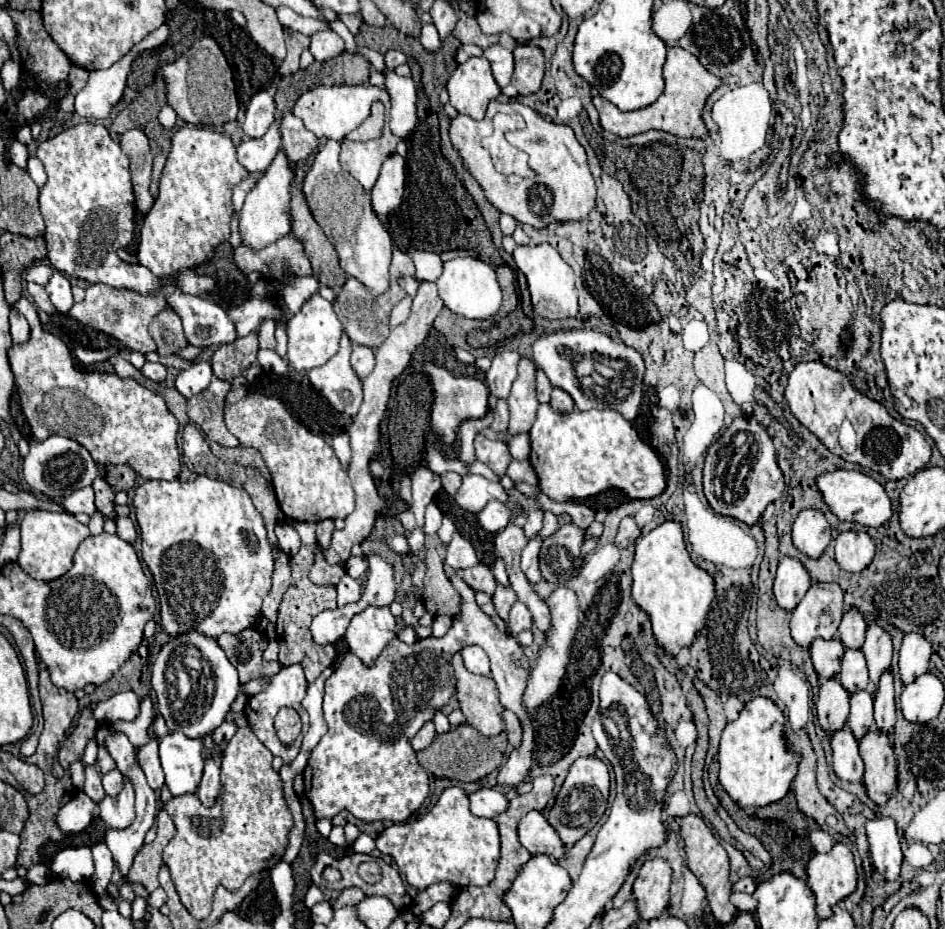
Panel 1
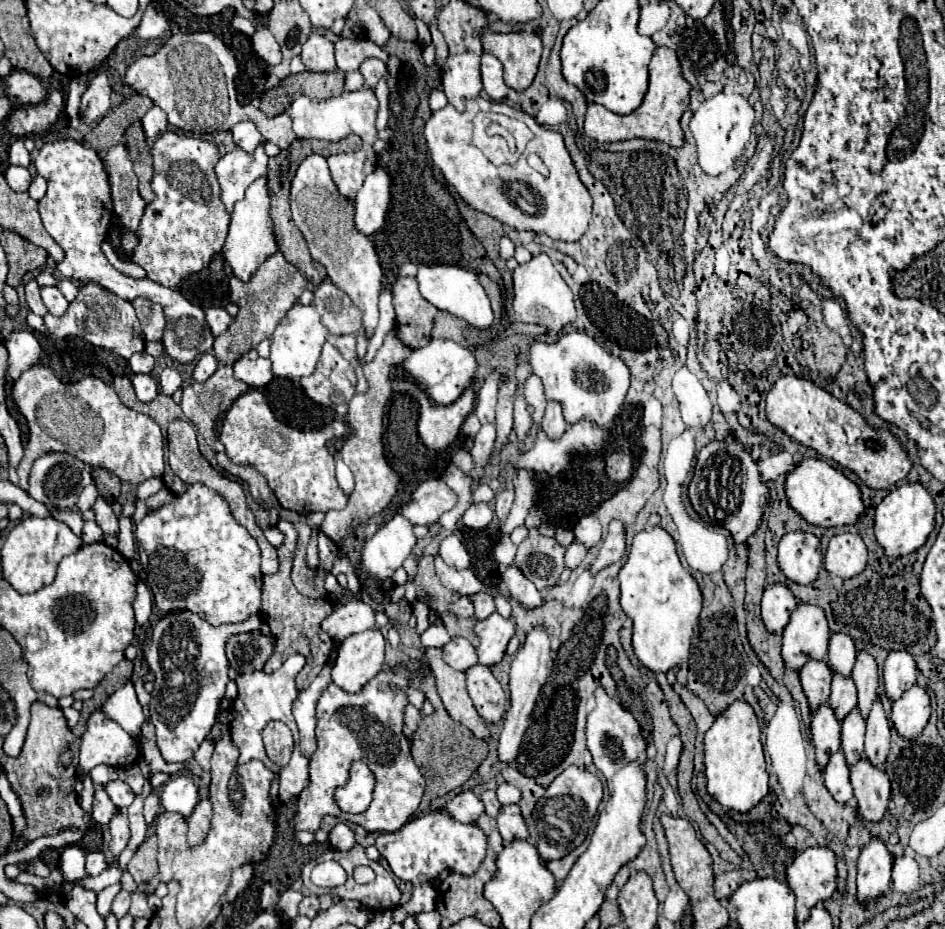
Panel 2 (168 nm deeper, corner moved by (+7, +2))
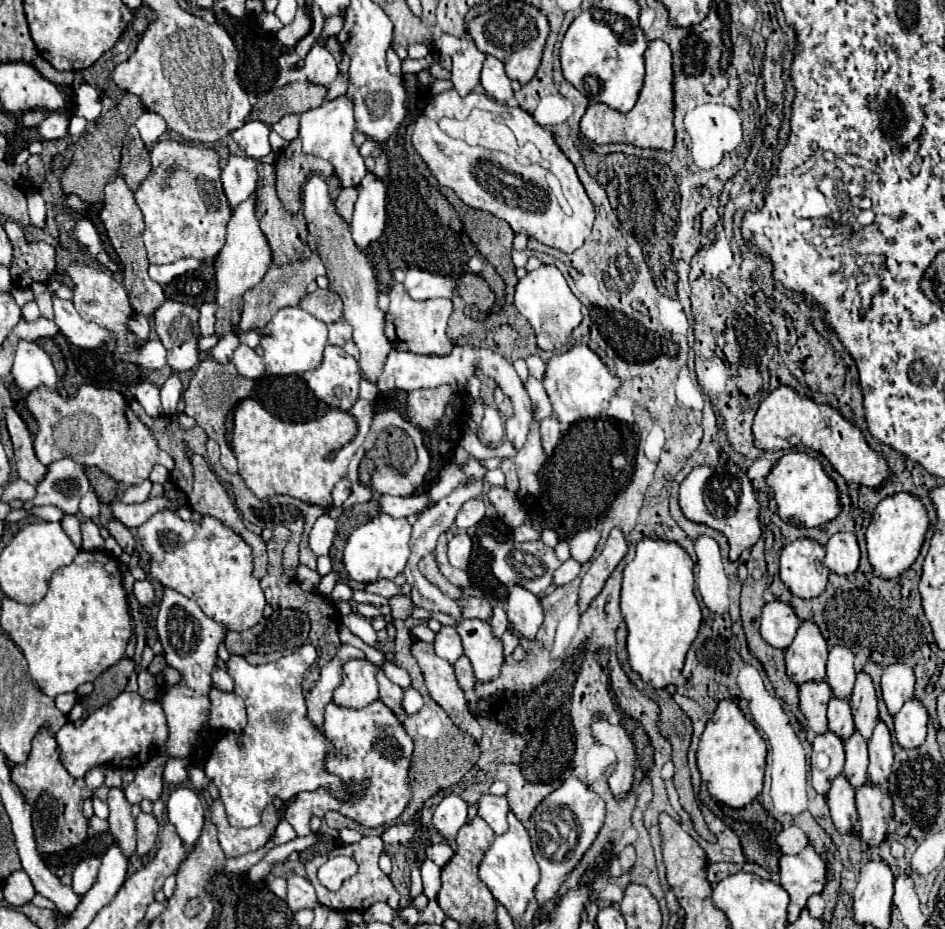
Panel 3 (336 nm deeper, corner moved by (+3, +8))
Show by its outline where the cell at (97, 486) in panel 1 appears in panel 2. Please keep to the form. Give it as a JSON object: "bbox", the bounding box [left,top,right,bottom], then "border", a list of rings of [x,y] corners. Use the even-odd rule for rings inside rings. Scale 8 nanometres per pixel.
{"bbox":[94,499,118,535],"border":[[[96,499],[94,503],[94,513],[96,513],[96,523],[100,525],[100,529],[104,531],[104,535],[118,535],[118,519],[112,511],[112,507],[108,503],[104,503],[104,499]]]}

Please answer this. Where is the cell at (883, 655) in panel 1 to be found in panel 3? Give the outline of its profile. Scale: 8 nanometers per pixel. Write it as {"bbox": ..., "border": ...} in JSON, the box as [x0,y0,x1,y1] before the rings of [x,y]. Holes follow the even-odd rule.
{"bbox":[852,671,878,739],"border":[[[864,671],[858,673],[856,685],[852,691],[852,715],[856,729],[864,735],[864,739],[870,739],[872,729],[878,721],[878,697],[872,683],[872,677]]]}

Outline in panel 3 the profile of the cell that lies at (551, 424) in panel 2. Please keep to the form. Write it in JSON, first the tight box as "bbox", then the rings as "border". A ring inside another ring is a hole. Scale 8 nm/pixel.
{"bbox":[540,415,562,455],"border":[[[550,415],[546,419],[542,419],[540,423],[540,437],[542,437],[542,447],[546,451],[546,455],[552,455],[554,447],[558,445],[562,433],[560,433],[560,421],[556,421],[556,415]]]}

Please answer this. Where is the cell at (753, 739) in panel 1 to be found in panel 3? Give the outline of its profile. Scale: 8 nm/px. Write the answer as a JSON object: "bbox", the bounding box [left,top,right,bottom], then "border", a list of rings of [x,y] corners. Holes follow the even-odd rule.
{"bbox":[698,699,766,809],"border":[[[732,699],[720,701],[718,709],[706,723],[698,747],[698,769],[710,795],[734,809],[748,805],[762,791],[764,765],[766,743],[762,735],[756,731],[752,721],[744,717],[742,709]]]}

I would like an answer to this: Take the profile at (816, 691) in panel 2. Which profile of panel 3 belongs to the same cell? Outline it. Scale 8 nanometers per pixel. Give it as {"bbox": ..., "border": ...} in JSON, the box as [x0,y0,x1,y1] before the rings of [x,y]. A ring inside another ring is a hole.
{"bbox":[800,681,832,733],"border":[[[806,681],[800,685],[800,711],[808,719],[808,729],[812,733],[824,733],[828,729],[826,709],[832,689],[826,681]]]}

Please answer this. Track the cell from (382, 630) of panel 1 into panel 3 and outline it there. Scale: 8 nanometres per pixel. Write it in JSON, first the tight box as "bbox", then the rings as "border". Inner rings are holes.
{"bbox":[334,657,378,707],"border":[[[354,657],[344,665],[342,685],[334,691],[334,703],[344,707],[366,707],[378,699],[378,665],[368,657]]]}

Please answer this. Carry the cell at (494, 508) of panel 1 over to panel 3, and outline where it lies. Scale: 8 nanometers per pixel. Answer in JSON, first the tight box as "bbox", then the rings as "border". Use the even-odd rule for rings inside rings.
{"bbox":[456,499,486,529],"border":[[[470,499],[470,501],[466,501],[462,505],[462,509],[460,509],[458,517],[456,517],[456,525],[460,529],[468,529],[468,527],[480,523],[484,519],[484,515],[486,515],[484,501],[482,499]]]}

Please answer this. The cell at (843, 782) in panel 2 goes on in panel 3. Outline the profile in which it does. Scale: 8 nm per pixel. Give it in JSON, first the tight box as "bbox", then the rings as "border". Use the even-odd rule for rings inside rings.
{"bbox":[828,773,856,833],"border":[[[844,773],[832,781],[832,789],[828,791],[828,807],[832,821],[840,833],[850,833],[854,829],[856,805],[854,805],[854,789],[848,785]]]}

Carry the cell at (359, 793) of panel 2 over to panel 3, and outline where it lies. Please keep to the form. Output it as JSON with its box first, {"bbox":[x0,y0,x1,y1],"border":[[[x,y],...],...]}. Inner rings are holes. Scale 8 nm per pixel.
{"bbox":[204,645,370,827],"border":[[[302,645],[298,651],[266,665],[250,665],[238,655],[232,655],[228,661],[228,673],[234,679],[234,693],[246,703],[248,725],[238,735],[224,735],[226,751],[222,751],[222,739],[216,741],[204,771],[220,789],[220,799],[224,801],[232,827],[258,825],[260,813],[272,797],[290,801],[302,791],[324,787],[338,801],[352,801],[356,791],[370,785],[370,781],[364,779],[354,781],[348,787],[324,765],[324,757],[328,757],[328,753],[336,753],[336,749],[332,749],[324,735],[306,719],[304,693],[300,687],[302,677],[314,659],[314,645]]]}

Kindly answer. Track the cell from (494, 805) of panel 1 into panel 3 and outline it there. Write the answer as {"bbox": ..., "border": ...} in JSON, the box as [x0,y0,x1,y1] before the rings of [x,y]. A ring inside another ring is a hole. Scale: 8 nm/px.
{"bbox":[432,795,468,849],"border":[[[446,795],[434,811],[432,827],[436,827],[452,849],[456,849],[456,833],[468,819],[468,803],[460,795]]]}

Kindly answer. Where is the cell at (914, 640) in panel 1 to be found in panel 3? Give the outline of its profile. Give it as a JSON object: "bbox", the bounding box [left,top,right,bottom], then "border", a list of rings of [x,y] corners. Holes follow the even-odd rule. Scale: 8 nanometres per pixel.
{"bbox":[882,663,914,715],"border":[[[892,663],[882,673],[882,699],[888,711],[896,715],[900,707],[914,695],[914,671],[904,663]]]}

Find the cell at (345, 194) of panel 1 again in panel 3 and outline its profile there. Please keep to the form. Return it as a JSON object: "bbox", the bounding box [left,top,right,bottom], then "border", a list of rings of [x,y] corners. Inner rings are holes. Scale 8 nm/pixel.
{"bbox":[302,173,392,381],"border":[[[318,173],[310,175],[310,179],[302,187],[302,213],[308,225],[308,233],[312,241],[316,241],[316,251],[326,267],[330,287],[344,301],[344,319],[352,325],[354,343],[360,349],[360,369],[368,375],[370,381],[378,381],[392,343],[388,341],[388,337],[384,337],[384,311],[378,309],[378,281],[374,267],[368,261],[366,253],[352,241],[350,223],[336,211],[336,205],[328,193],[326,179]]]}

